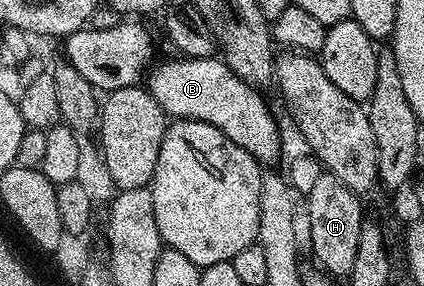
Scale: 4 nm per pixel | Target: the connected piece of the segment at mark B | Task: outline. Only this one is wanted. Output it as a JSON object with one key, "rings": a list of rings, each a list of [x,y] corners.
{"rings":[[[213,56],[199,58],[198,60],[176,59],[169,60],[166,64],[159,65],[160,63],[158,63],[147,76],[147,90],[153,95],[155,102],[159,102],[159,106],[164,110],[166,117],[207,122],[223,134],[227,134],[227,138],[231,138],[231,142],[235,142],[235,146],[247,150],[247,154],[254,156],[258,164],[273,166],[273,163],[281,156],[281,132],[277,129],[276,118],[269,113],[268,102],[257,93],[260,91],[243,78],[239,78],[239,74],[231,71],[224,59],[214,58]]]}

